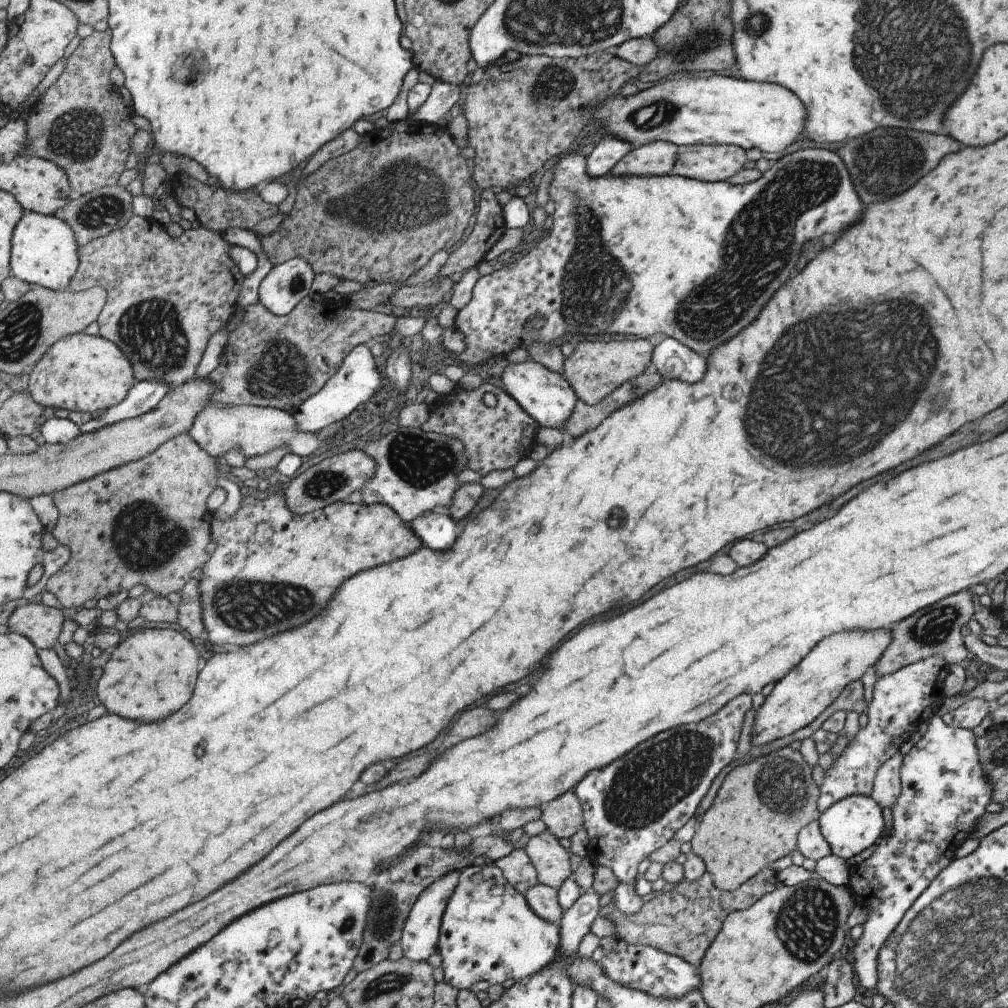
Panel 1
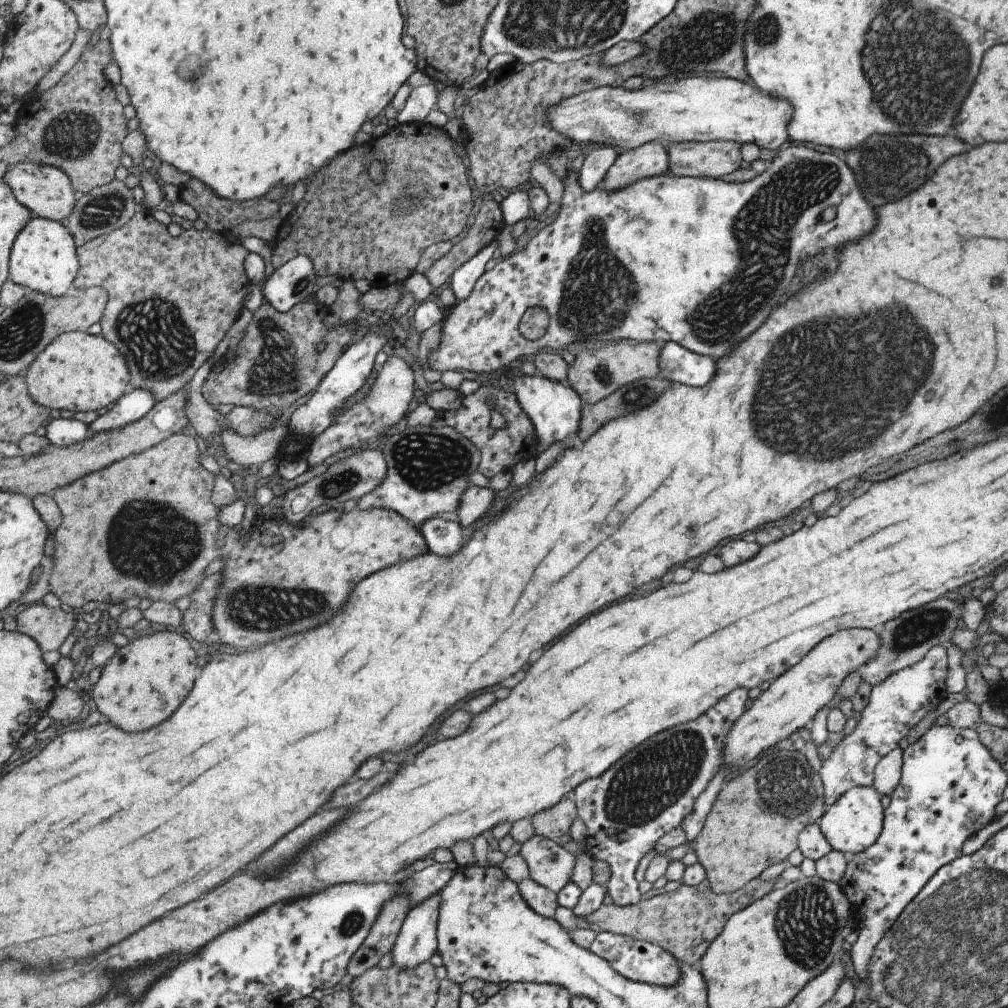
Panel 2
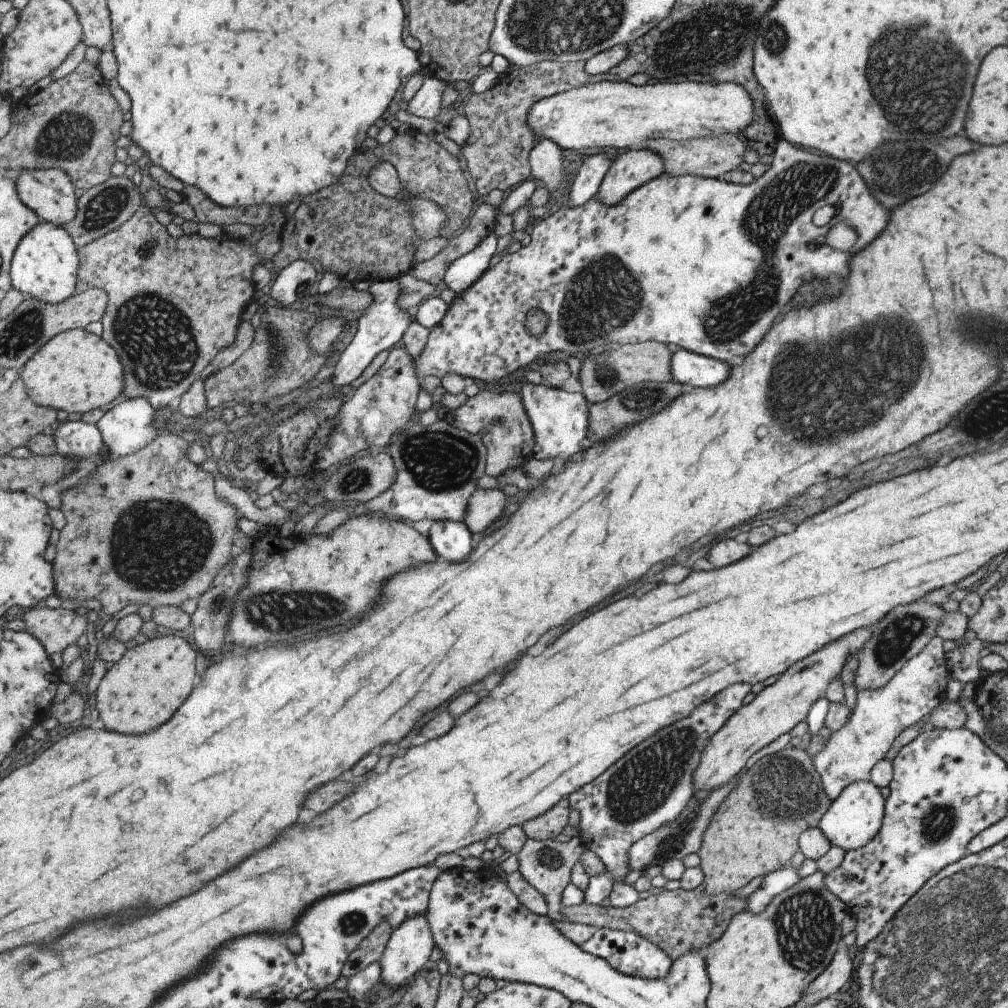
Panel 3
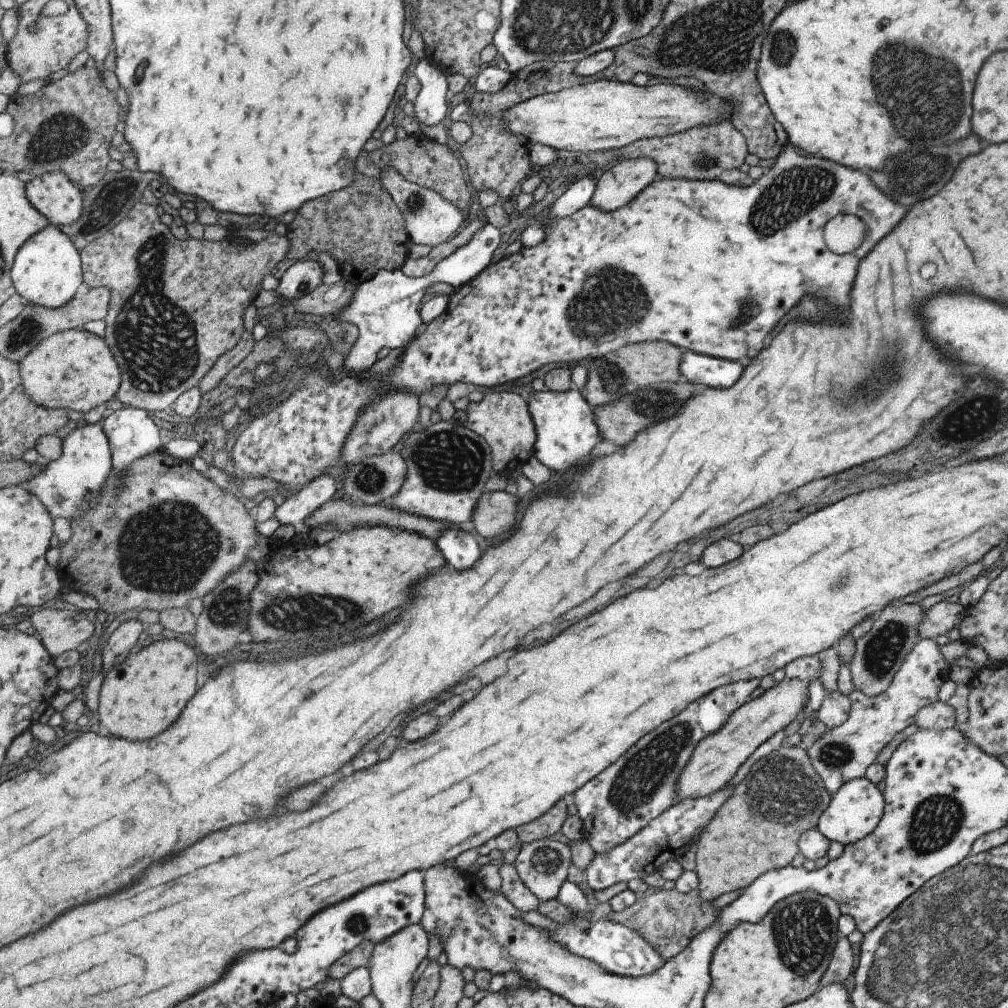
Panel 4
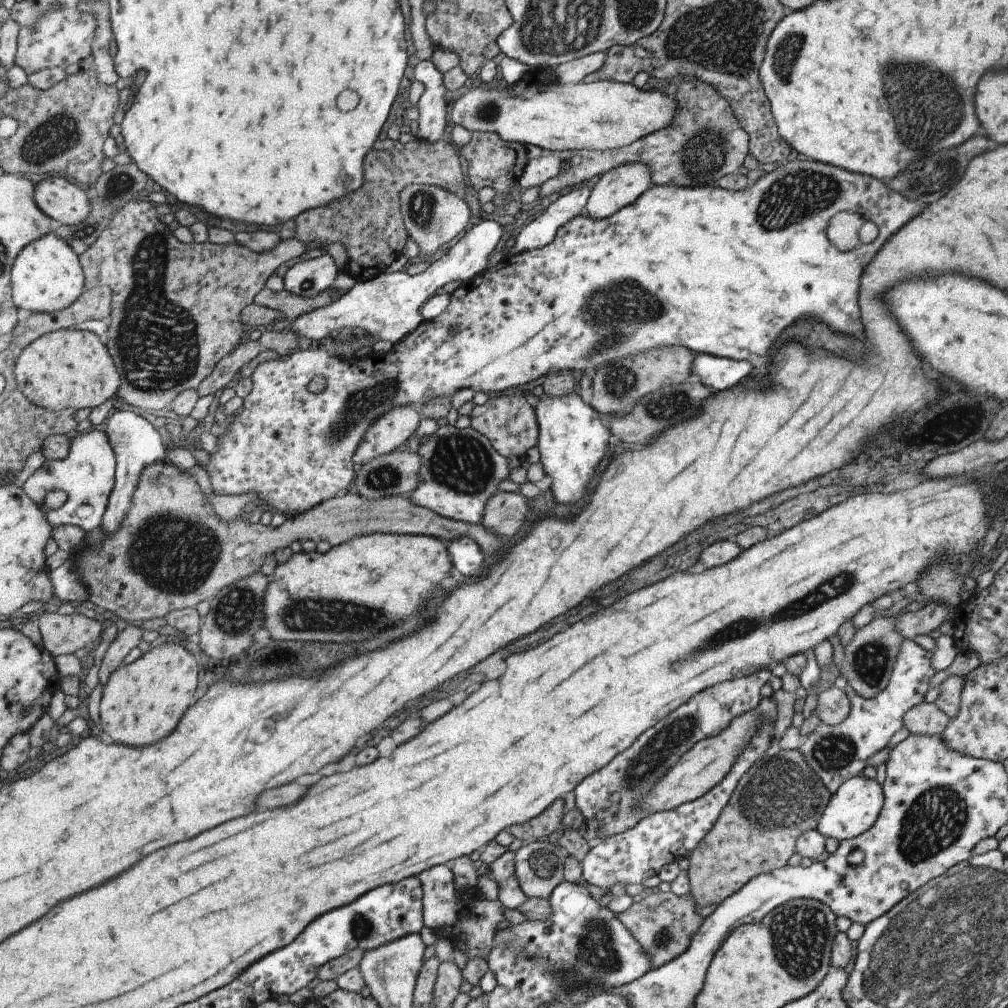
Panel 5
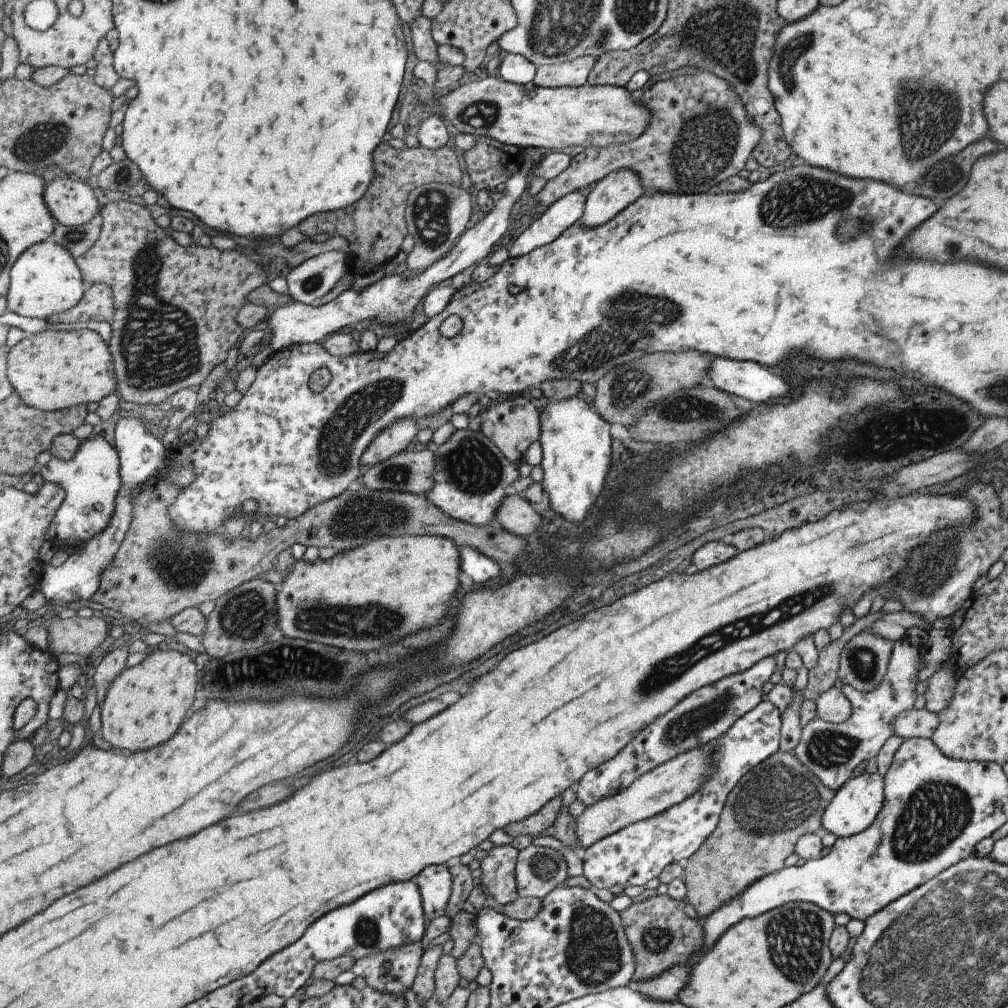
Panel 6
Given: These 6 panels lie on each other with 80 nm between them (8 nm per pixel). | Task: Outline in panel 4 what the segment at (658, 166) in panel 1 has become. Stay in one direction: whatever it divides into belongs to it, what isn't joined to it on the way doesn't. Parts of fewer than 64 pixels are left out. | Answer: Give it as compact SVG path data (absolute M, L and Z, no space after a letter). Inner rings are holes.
M649 157L619 159L598 174L589 205L611 212L630 203L655 178L656 164Z

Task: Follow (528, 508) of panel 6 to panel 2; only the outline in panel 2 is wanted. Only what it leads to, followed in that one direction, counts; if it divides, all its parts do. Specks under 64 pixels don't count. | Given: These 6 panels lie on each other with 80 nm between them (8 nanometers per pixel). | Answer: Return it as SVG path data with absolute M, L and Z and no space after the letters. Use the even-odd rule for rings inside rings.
M471 485L461 497L459 510L457 512L459 524L461 526L471 526L475 524L479 518L483 518L487 514L487 510L491 508L495 500L495 491L487 487Z

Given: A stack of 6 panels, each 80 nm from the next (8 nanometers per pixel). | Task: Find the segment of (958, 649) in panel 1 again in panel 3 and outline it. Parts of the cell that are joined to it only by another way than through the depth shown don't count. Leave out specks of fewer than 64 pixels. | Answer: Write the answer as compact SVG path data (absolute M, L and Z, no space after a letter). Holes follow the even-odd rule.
M915 601L914 603L894 608L878 623L871 626L871 636L857 653L857 668L854 676L854 686L858 690L878 689L903 668L903 665L919 654L925 645L936 636L936 630L944 616L944 610L933 602Z

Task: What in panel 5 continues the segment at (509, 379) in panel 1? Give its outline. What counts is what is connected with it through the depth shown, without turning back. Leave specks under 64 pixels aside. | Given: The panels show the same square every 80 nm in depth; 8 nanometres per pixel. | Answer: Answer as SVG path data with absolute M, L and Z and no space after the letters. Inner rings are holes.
M578 393L560 397L543 394L535 404L539 436L536 444L539 462L546 474L544 490L561 504L577 502L585 494L595 468L601 464L603 454L609 450L607 438L610 432L594 408L587 406Z

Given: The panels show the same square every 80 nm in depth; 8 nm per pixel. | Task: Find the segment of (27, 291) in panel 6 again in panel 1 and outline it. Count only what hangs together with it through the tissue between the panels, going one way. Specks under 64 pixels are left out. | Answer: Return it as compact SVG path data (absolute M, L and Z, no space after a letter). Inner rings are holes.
M25 210L14 230L10 260L12 274L33 286L65 290L78 272L80 247L74 228L64 218Z

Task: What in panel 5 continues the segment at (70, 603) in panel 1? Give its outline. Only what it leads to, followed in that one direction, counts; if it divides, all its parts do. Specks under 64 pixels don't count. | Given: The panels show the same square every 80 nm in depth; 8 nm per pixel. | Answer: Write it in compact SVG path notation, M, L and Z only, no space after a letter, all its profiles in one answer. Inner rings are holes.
M163 459L145 468L134 490L125 524L112 535L104 531L103 524L94 532L87 531L82 543L69 554L67 560L74 558L74 568L88 589L90 601L114 615L121 616L125 623L129 621L135 624L159 616L165 618L170 612L195 608L203 600L209 602L226 586L260 571L265 556L275 552L277 548L291 546L293 542L306 538L312 539L315 543L327 540L334 547L355 537L373 533L425 535L441 539L446 543L468 536L485 550L487 562L491 562L491 556L503 546L501 538L485 529L481 523L472 525L445 518L434 510L417 506L409 496L404 495L371 500L359 494L339 494L296 517L287 518L277 528L249 522L243 513L232 521L219 520L217 512L213 510L213 504L205 496L195 478L189 472L177 468L173 462L165 462Z

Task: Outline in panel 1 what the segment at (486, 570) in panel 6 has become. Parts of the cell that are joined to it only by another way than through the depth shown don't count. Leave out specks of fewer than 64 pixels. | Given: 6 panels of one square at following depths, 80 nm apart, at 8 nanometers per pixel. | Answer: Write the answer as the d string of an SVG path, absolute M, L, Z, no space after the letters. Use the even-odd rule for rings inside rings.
M444 510L418 516L410 526L429 548L435 548L435 550L451 548L459 536L457 524L453 522L449 512Z

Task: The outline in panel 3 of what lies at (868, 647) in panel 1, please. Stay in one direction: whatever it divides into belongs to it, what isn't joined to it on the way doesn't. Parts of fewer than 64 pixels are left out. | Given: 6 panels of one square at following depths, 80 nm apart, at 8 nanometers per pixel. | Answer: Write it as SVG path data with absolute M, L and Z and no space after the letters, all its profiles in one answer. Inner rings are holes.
M860 628L823 645L792 664L775 682L764 686L751 702L741 705L711 737L705 750L702 750L700 763L692 774L694 792L717 788L733 780L751 754L755 754L781 734L788 733L797 722L803 721L811 705L817 699L824 698L827 685L840 676L842 666L852 655L857 656L870 636L869 628Z

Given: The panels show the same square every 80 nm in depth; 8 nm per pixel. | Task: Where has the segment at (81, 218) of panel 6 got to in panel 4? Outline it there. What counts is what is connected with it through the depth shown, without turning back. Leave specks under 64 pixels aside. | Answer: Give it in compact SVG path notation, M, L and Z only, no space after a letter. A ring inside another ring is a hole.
M63 171L33 177L27 183L26 193L35 208L59 227L77 222L85 211L84 194Z

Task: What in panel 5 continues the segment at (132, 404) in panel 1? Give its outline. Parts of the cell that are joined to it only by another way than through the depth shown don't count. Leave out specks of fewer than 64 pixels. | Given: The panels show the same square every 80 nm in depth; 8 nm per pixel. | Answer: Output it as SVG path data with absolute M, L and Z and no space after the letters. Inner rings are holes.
M117 409L107 419L105 434L113 446L115 458L117 458L117 472L115 472L115 484L107 502L107 510L103 520L104 531L108 535L116 533L116 530L125 524L126 514L132 505L134 490L139 484L141 475L150 464L162 461L167 454L166 444L159 430L141 416L141 411L135 413Z

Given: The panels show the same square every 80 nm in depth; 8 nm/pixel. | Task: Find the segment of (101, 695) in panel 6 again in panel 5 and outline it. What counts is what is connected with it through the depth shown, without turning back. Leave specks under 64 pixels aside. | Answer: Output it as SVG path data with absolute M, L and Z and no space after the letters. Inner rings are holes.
M139 623L126 624L116 640L110 643L99 669L99 682L101 682L103 686L108 683L110 676L123 665L125 656L127 656L135 646L139 646L139 642L143 642L141 640L141 638L143 638L143 631L143 628L139 627Z

